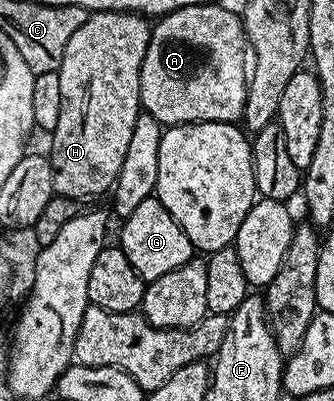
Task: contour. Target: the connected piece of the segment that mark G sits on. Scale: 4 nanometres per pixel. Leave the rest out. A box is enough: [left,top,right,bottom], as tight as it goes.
[118,198,197,282]

